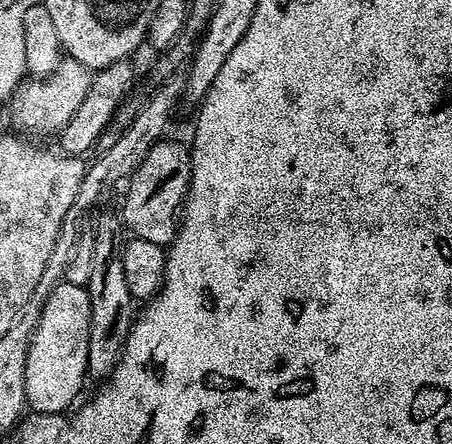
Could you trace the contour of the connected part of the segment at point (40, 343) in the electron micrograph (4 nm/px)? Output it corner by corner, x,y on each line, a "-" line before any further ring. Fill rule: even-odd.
66,281
56,283
46,299
42,300
38,312
39,320
25,357
26,406
35,413
63,413
82,393
83,382
88,382
89,379
87,362
91,306
86,286

